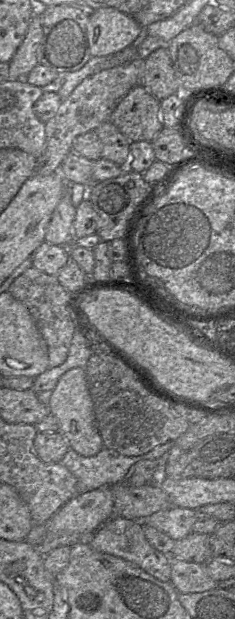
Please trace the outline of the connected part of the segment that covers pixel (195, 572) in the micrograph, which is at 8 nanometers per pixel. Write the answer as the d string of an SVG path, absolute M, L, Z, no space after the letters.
M170 556L170 564L170 583L178 593L202 593L218 588L218 581L208 575L206 564L188 562L173 556Z

